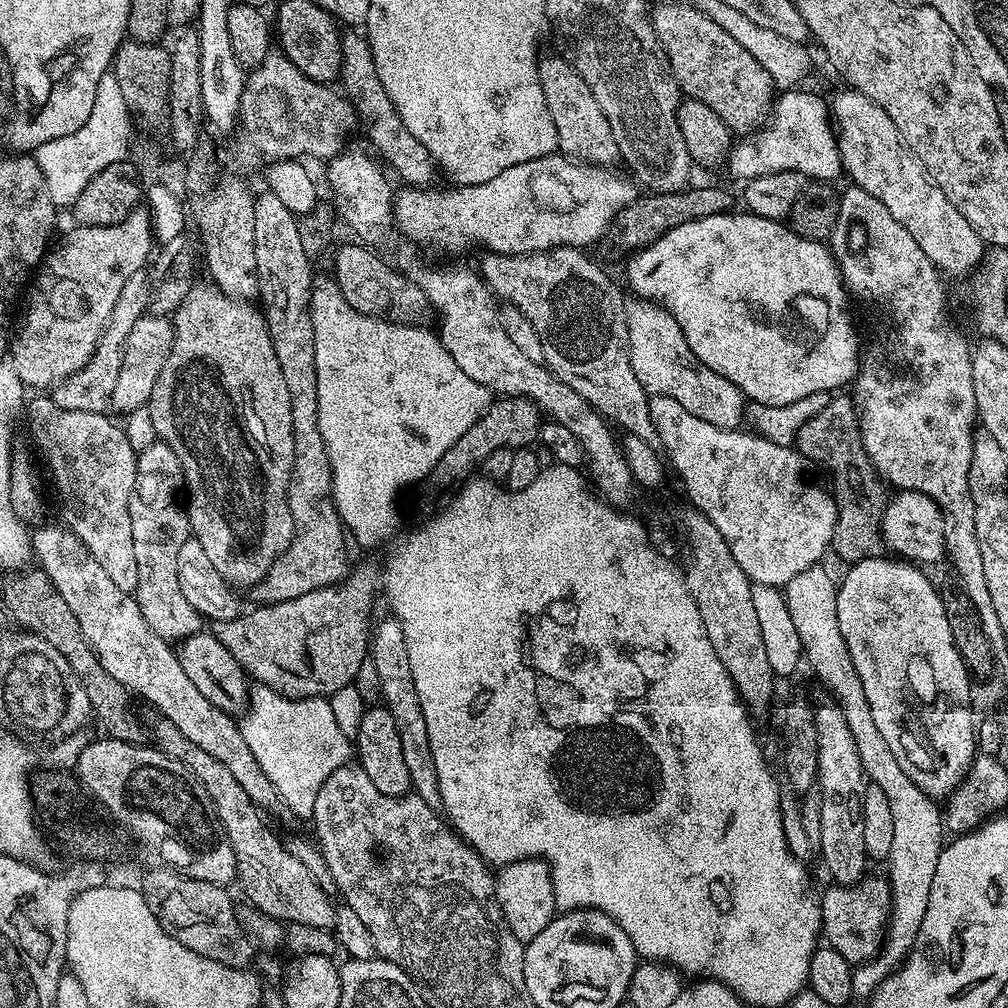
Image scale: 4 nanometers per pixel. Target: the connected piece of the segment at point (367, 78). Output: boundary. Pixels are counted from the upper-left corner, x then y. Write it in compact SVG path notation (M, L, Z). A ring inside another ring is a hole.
M348 30L341 35L342 66L340 67L339 83L344 83L343 95L349 104L356 109L356 115L361 125L368 127L368 140L376 147L375 155L389 169L393 168L404 179L403 183L408 186L428 186L433 183L432 175L437 175L438 169L435 160L406 130L406 126L398 118L386 90L382 86L382 78L378 78L378 70L374 66L374 54L368 45L367 35L360 36L356 30Z

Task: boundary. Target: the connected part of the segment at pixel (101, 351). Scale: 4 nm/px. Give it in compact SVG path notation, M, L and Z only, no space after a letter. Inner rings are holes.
M143 271L130 274L130 279L126 281L126 286L110 314L108 326L96 344L92 361L51 389L51 398L54 402L58 402L58 406L66 410L90 410L103 413L109 411L112 391L118 382L118 374L122 370L124 343L130 330L134 330L134 322L138 322L138 318L145 315L150 299L150 280L147 275L144 275Z

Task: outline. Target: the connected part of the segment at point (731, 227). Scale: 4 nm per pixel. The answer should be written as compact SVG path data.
M729 210L722 214L714 214L710 218L702 218L694 222L686 222L686 226L674 226L662 238L658 238L648 248L641 248L628 264L628 284L635 295L642 300L651 300L653 304L661 304L678 322L690 350L703 364L710 366L722 378L734 382L738 390L753 405L790 406L790 402L798 402L798 398L806 398L809 394L819 392L835 393L843 384L848 385L855 379L860 370L862 340L856 337L856 328L852 325L852 316L848 313L850 297L848 289L842 286L840 265L832 257L829 245L819 240L807 240L788 227L787 223L761 216L753 216L747 210Z

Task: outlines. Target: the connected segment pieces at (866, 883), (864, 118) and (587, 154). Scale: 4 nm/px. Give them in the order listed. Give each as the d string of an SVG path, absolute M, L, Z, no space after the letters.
M865 878L857 884L831 886L819 897L822 936L827 947L833 948L850 966L859 966L879 956L888 921L892 915L892 889L887 879Z
M843 90L830 100L830 115L836 131L836 144L840 147L840 163L843 171L855 187L874 194L906 230L922 246L926 258L941 273L964 276L981 263L986 245L980 235L958 214L954 202L938 190L938 186L928 179L924 167L916 157L904 147L890 114L882 110L866 94L855 90Z
M541 55L538 78L542 82L550 118L554 122L557 149L569 160L581 164L615 165L620 160L620 151L614 142L610 122L606 122L606 114L602 114L602 106L598 106L594 94L590 94L590 86L586 86L586 78L582 78L582 74L578 74L578 70L570 66L564 55L555 55Z

